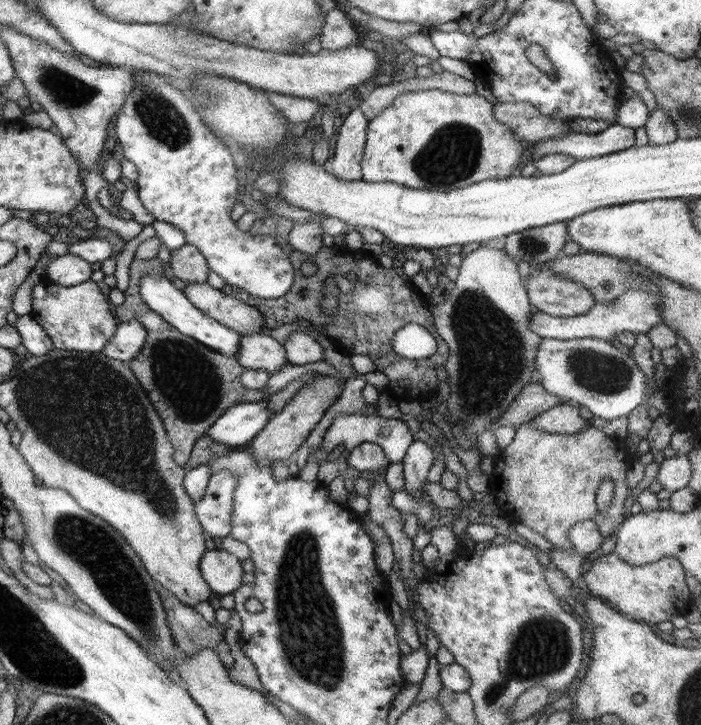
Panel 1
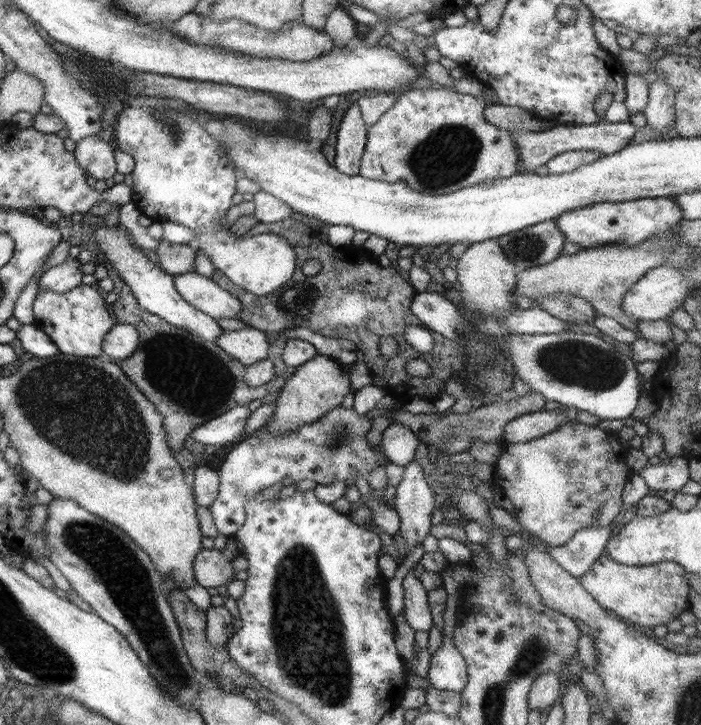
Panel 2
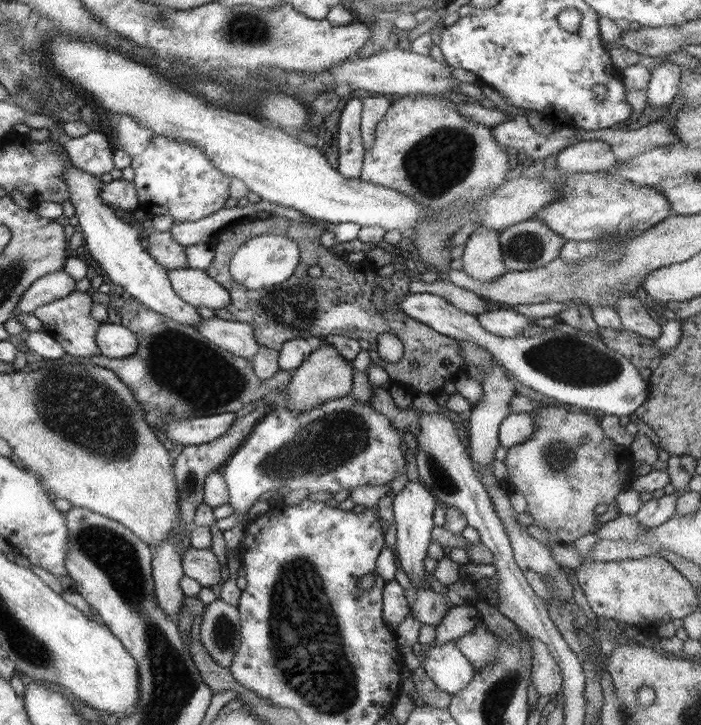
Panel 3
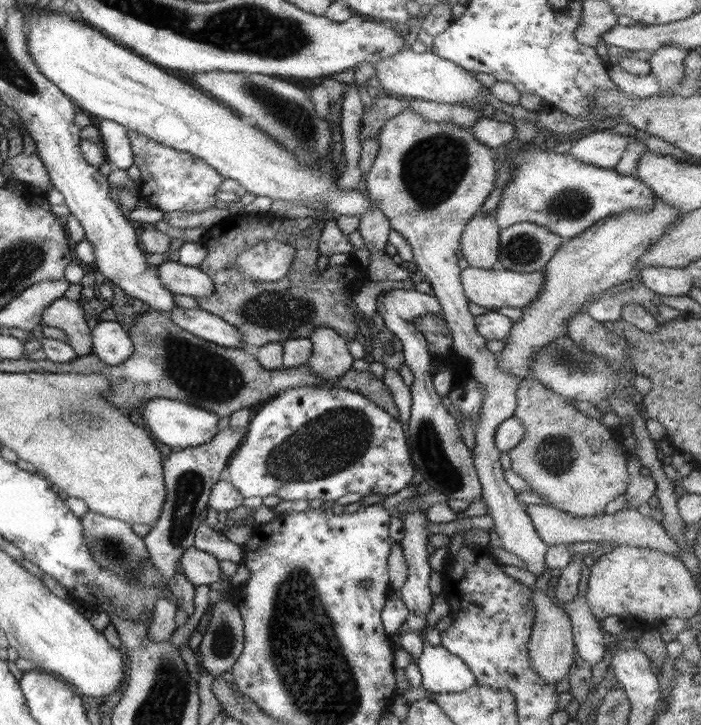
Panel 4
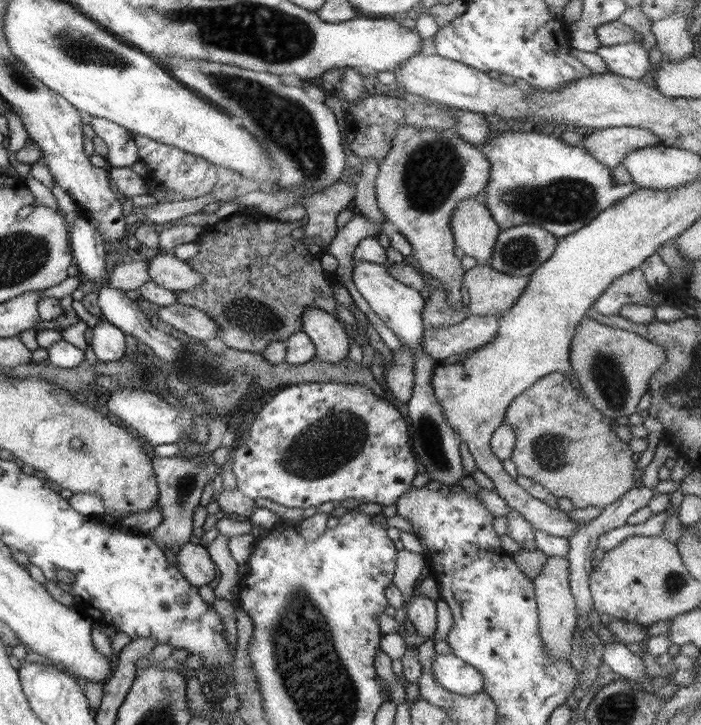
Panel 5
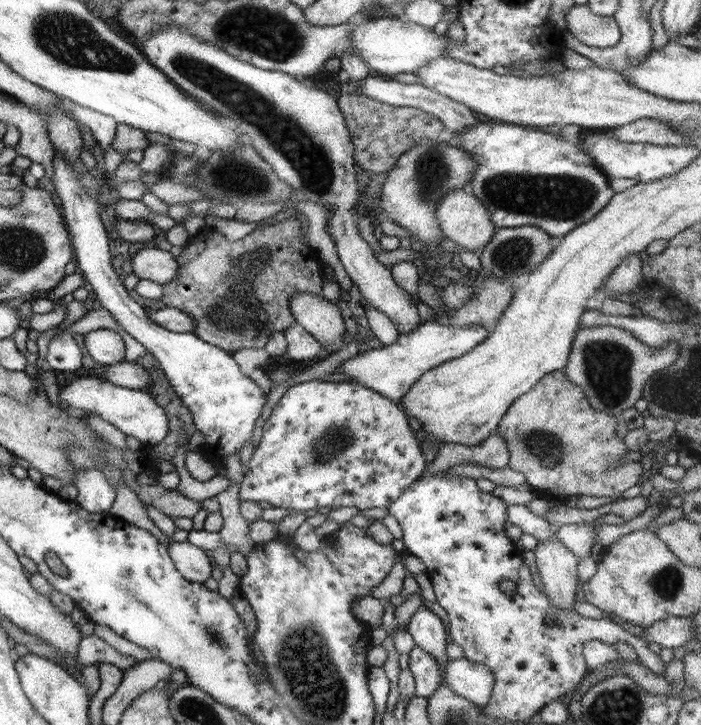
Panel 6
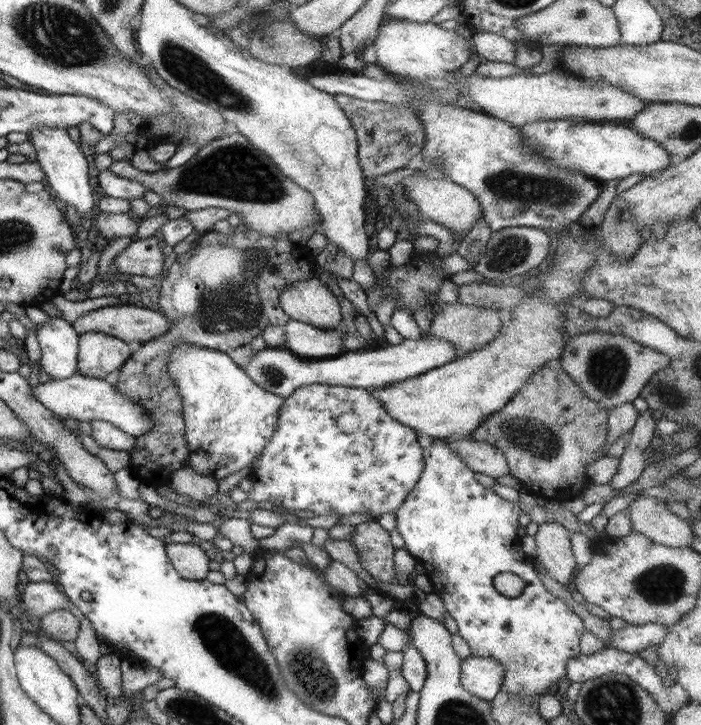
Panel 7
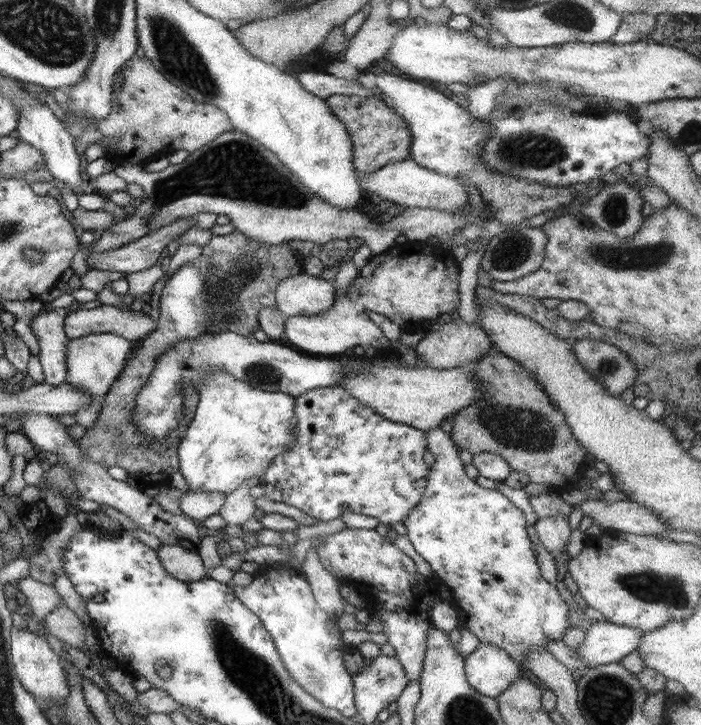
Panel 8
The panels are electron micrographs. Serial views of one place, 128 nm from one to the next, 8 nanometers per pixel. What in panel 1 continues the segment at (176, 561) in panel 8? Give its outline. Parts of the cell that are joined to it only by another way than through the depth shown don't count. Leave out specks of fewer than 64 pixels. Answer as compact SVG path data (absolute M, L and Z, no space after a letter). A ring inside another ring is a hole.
M206 550L198 565L203 581L216 594L232 594L242 585L241 561L224 550Z

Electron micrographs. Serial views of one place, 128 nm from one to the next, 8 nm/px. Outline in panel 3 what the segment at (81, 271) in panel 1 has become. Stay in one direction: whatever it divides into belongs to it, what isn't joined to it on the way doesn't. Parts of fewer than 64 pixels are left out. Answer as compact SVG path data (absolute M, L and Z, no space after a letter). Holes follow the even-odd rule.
M63 270L45 274L34 280L29 288L21 294L21 298L19 298L19 302L13 310L12 317L17 318L17 313L33 314L33 310L37 306L49 303L53 299L63 298L73 291L75 291L75 280Z

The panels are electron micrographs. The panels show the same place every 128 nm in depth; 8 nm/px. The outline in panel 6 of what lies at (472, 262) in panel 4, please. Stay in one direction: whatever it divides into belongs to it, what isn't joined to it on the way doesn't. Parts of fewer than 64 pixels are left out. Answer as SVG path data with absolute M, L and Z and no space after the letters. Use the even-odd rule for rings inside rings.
M467 186L455 188L453 192L445 194L435 206L435 218L439 223L440 234L443 237L455 242L461 250L466 249L476 253L489 242L489 238L493 236L496 229L491 223L489 213L485 210L485 207L477 200L475 195L469 192Z

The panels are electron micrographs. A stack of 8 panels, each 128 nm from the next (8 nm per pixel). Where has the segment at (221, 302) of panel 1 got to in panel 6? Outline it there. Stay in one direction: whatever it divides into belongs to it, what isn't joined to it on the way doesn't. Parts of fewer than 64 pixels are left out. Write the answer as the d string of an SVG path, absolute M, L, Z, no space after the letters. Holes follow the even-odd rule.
M153 247L139 249L127 260L126 267L139 279L160 285L173 281L178 274L174 256L169 251Z

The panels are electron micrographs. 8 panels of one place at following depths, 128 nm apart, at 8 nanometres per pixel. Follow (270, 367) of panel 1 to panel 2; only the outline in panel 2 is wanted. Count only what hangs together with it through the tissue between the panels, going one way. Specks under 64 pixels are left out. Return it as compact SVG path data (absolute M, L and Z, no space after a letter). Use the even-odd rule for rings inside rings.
M249 326L234 331L222 329L215 344L245 367L266 358L270 345L265 334Z

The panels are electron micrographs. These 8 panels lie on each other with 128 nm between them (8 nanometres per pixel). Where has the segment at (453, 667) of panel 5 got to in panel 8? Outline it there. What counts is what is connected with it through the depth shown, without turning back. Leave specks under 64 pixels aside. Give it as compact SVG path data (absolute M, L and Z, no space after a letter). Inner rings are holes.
M479 642L464 658L464 674L471 688L494 699L511 683L521 679L515 660L505 650L487 642Z

